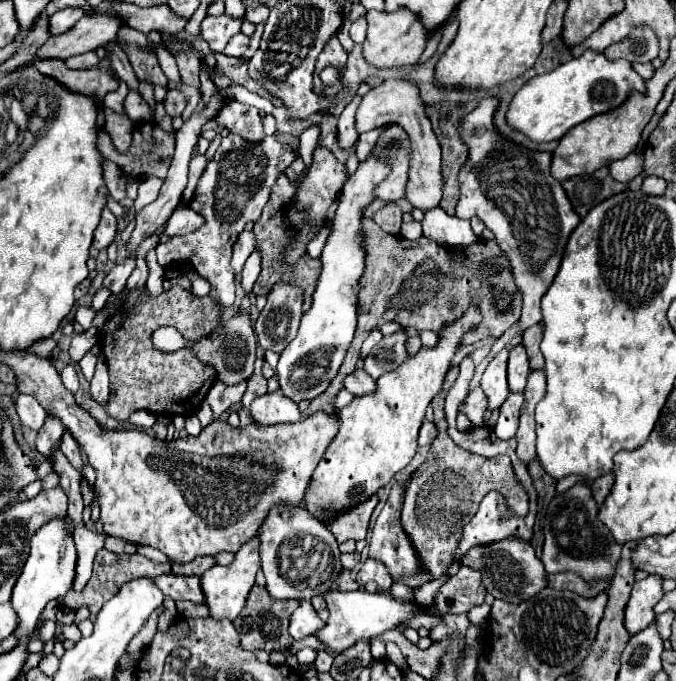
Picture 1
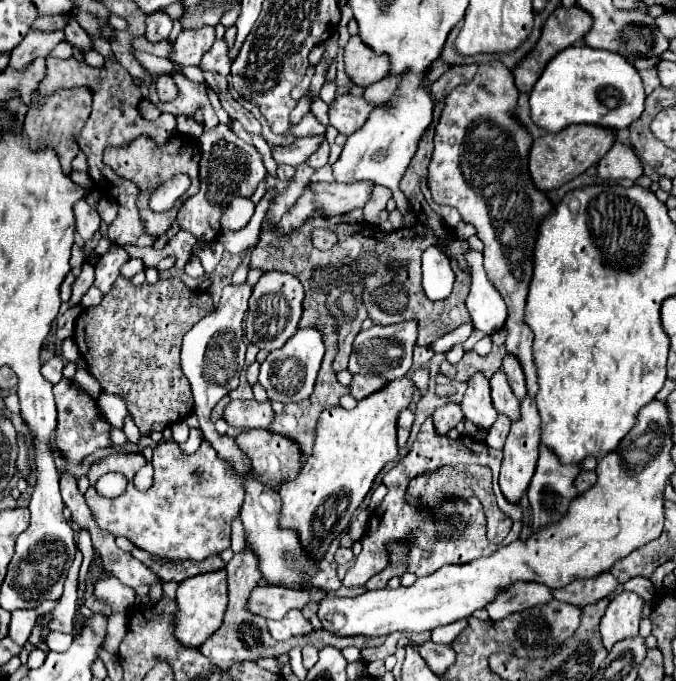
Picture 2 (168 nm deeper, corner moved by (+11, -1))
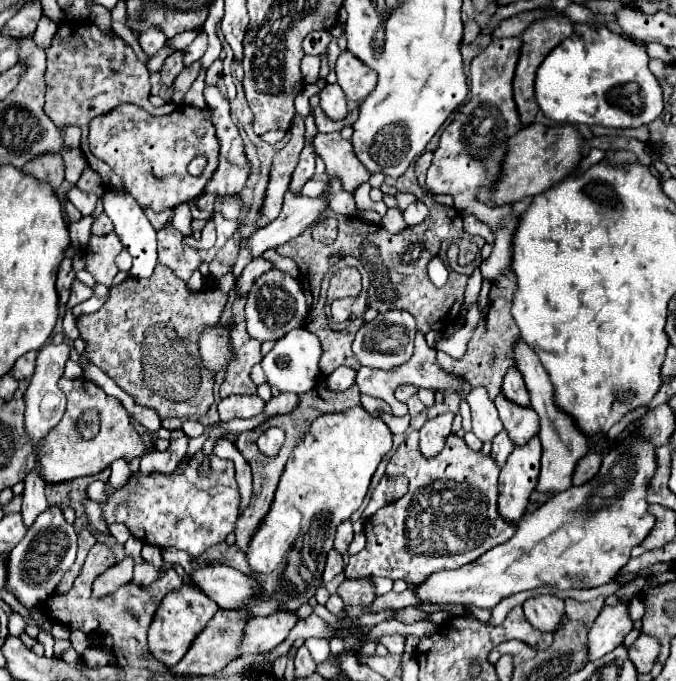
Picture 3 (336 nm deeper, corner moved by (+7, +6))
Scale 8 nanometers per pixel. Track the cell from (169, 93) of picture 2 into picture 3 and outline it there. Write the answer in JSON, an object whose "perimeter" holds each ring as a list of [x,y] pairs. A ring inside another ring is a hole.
{"perimeter":[[[176,51],[172,53],[166,61],[164,61],[164,67],[160,69],[160,75],[162,75],[162,83],[166,85],[172,85],[174,79],[180,75],[180,71],[184,69],[184,63],[182,63],[182,55]]]}

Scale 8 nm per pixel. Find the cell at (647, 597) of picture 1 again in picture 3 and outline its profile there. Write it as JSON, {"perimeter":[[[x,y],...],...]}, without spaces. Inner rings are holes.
{"perimeter":[[[618,601],[616,605],[606,605],[596,617],[590,633],[590,661],[604,657],[612,649],[616,649],[624,637],[632,631],[632,619],[628,611],[628,601]]]}

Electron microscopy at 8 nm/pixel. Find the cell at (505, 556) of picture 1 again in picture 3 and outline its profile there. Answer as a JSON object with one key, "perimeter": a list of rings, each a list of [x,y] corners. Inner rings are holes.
{"perimeter":[[[536,595],[524,601],[526,619],[540,631],[554,631],[564,615],[564,599],[556,595]]]}

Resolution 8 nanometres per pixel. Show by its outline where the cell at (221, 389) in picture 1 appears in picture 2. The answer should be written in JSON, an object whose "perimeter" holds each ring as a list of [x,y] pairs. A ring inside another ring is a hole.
{"perimeter":[[[192,430],[190,432],[190,438],[184,442],[184,444],[180,444],[180,450],[184,452],[184,454],[194,454],[198,448],[200,448],[200,442],[202,442],[202,436],[200,436],[202,432],[198,432],[198,430]]]}

